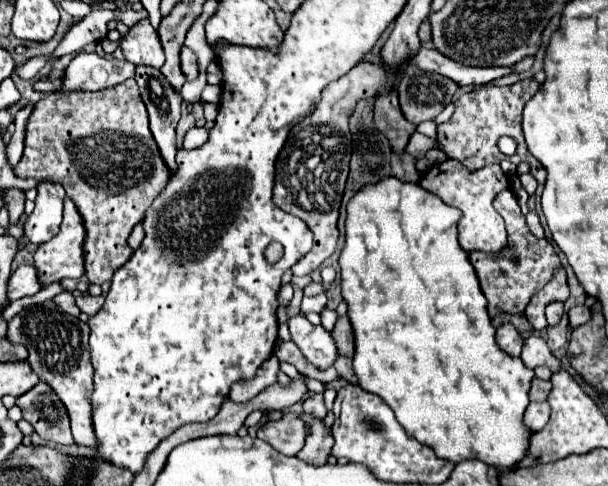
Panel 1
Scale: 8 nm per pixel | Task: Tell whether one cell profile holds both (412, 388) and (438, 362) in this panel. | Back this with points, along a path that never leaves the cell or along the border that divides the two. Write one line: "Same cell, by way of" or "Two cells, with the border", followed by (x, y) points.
Same cell, by way of (425, 375)

